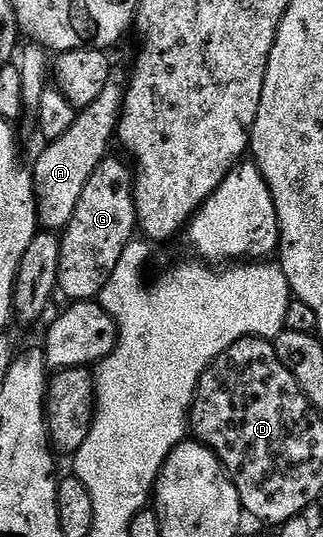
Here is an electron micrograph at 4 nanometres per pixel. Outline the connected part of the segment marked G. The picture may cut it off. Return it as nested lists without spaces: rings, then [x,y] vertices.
[[[107,156],[88,176],[84,192],[80,192],[80,204],[72,212],[72,220],[61,231],[62,247],[58,264],[60,294],[66,300],[94,300],[101,295],[107,280],[112,276],[124,248],[136,230],[132,170],[118,158]]]

